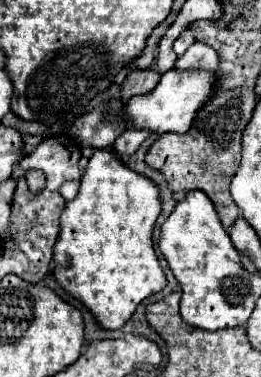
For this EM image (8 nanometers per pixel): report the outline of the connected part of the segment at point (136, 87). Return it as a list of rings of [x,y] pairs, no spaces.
[[[133,70],[133,72],[129,72],[125,82],[121,84],[121,94],[123,94],[121,100],[127,102],[135,94],[151,92],[157,86],[159,78],[161,78],[161,74],[155,70]]]

